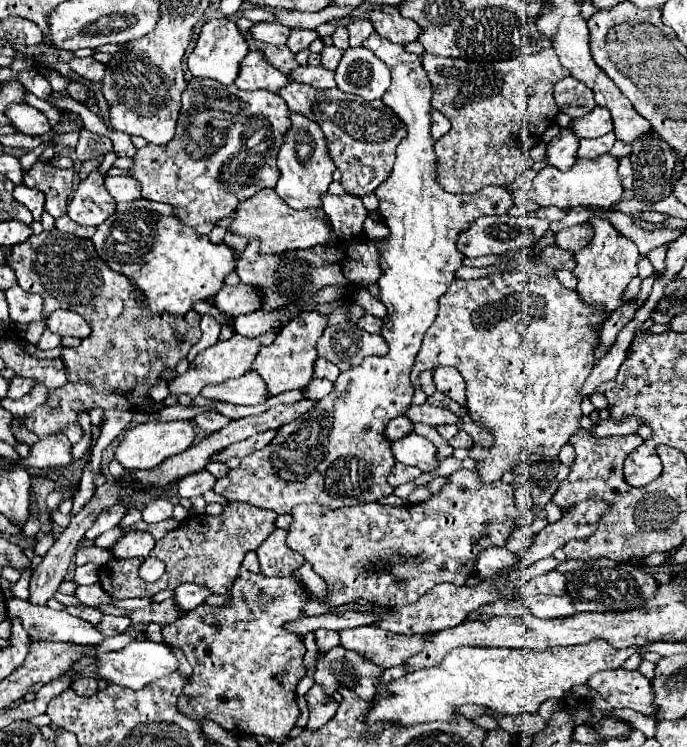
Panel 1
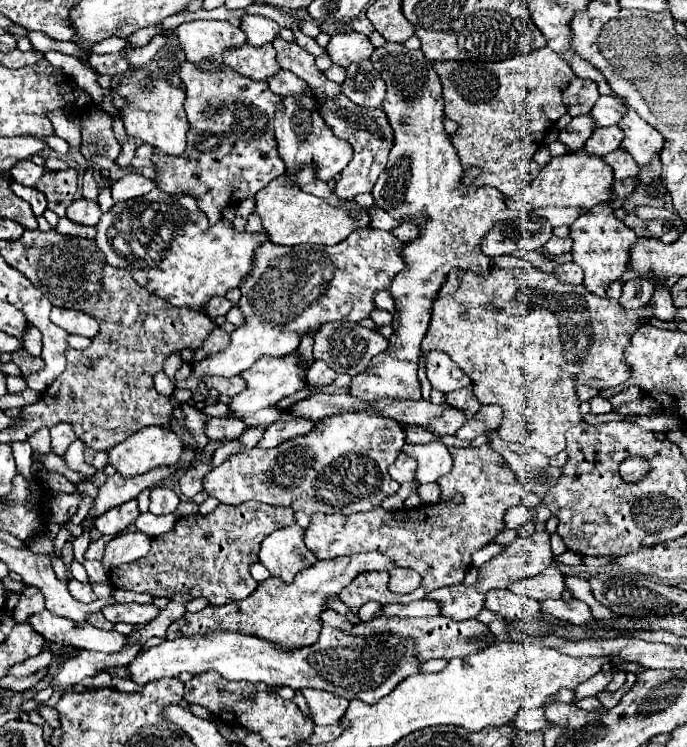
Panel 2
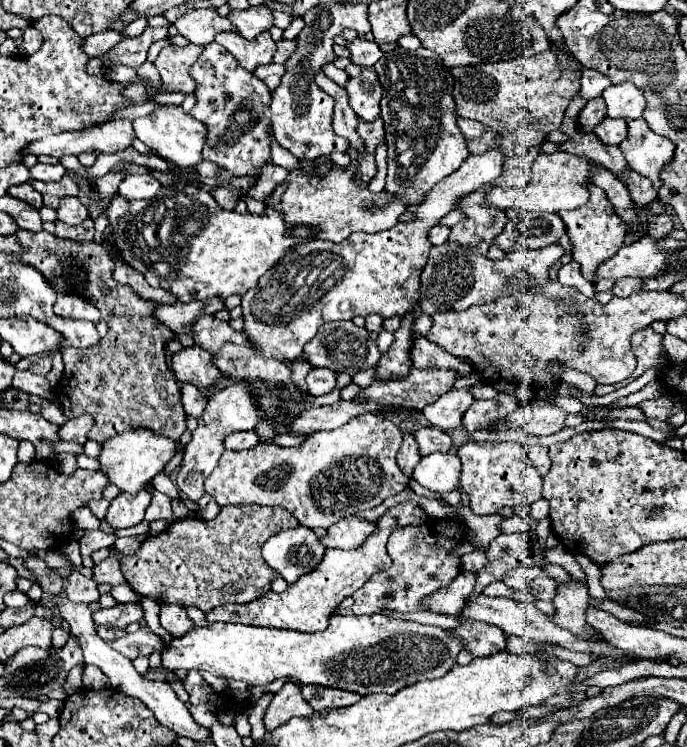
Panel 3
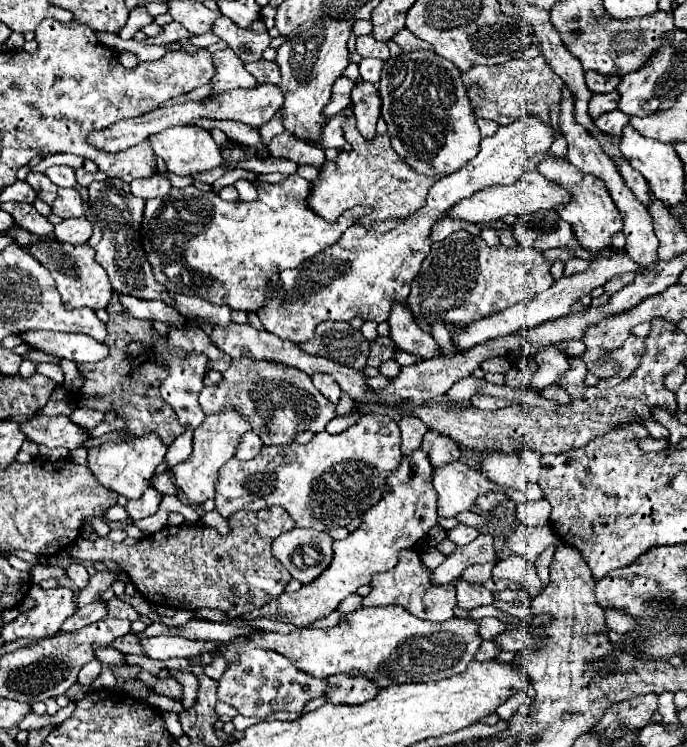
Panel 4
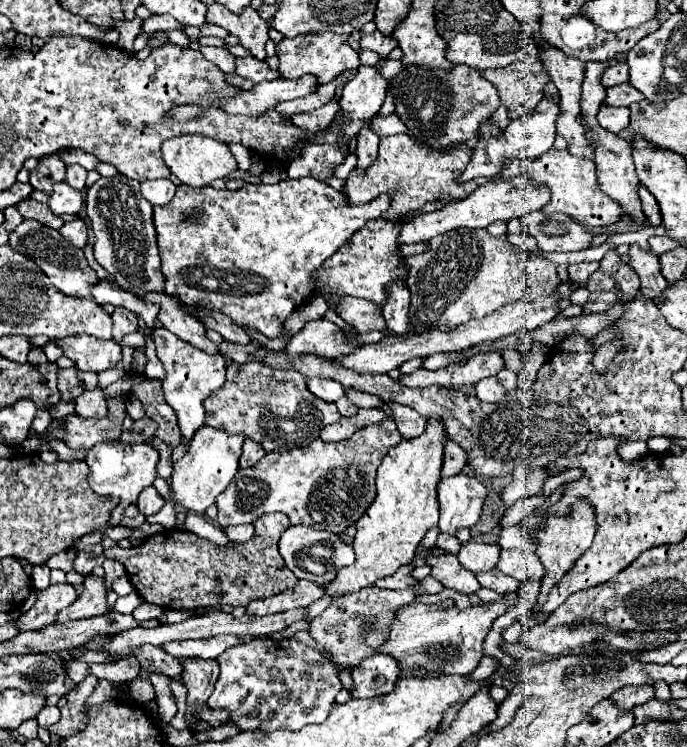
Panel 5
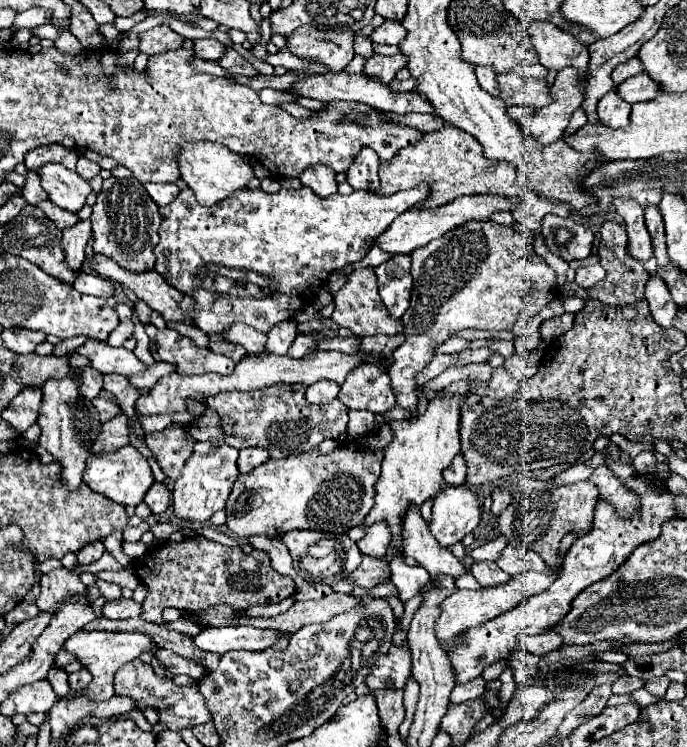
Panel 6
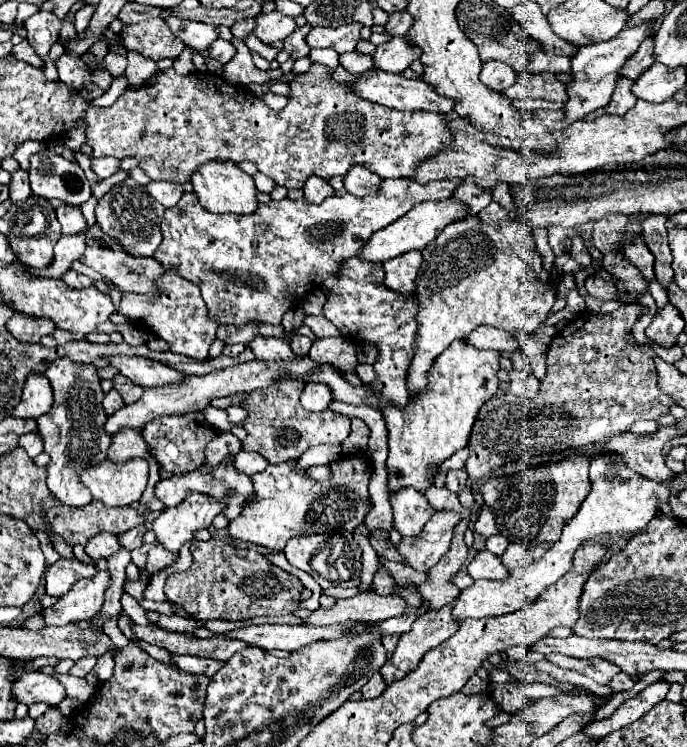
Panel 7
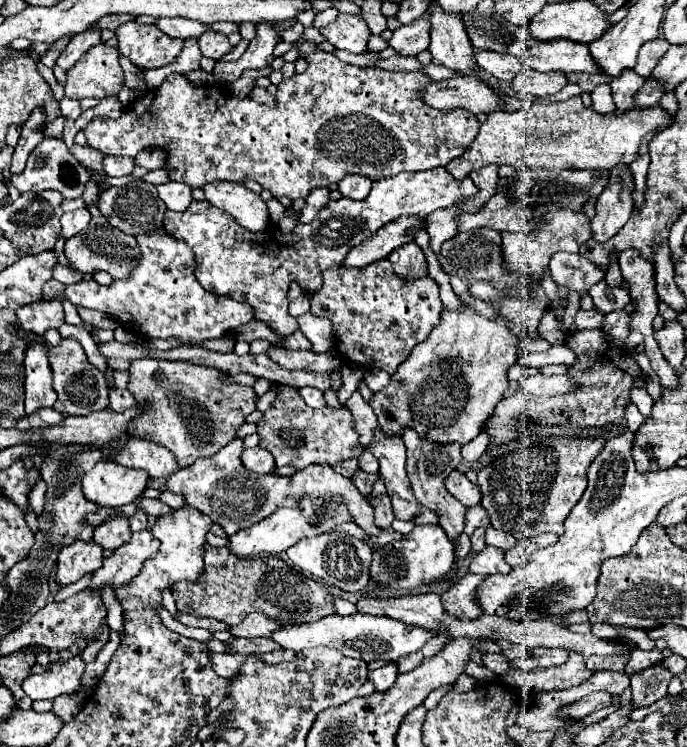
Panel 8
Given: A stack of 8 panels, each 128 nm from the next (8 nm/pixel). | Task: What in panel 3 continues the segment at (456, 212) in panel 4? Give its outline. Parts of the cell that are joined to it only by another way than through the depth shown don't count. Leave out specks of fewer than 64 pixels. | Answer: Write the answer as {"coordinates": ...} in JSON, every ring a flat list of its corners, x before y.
{"coordinates":[[540,154,538,162,534,166,536,178,526,188,498,188,494,186,488,196,486,204,508,210,508,208,522,208,522,210,538,210,538,212,560,212,560,210,572,210,578,206,584,206,590,198,588,184,592,182,592,166,586,158,576,158,574,154]]}

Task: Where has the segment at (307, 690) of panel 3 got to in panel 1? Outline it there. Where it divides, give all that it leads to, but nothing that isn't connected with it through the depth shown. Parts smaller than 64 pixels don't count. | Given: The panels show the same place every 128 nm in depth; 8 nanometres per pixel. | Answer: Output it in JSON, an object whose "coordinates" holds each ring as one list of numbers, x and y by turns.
{"coordinates":[[316,684,306,692,304,698,306,698,308,710,310,710,310,718,308,718,308,724,306,724,308,730,322,728,338,710,338,702,332,696,324,694,324,690]]}

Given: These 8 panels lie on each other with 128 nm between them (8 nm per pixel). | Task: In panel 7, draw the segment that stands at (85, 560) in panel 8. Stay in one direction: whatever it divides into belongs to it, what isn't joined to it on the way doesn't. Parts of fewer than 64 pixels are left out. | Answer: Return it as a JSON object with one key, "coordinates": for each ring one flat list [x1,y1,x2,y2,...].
{"coordinates":[[58,560,56,564,48,566,44,578,46,578,46,594,48,596,64,596,68,588,78,582,80,578,92,578,96,574,94,566,86,566,80,560]]}

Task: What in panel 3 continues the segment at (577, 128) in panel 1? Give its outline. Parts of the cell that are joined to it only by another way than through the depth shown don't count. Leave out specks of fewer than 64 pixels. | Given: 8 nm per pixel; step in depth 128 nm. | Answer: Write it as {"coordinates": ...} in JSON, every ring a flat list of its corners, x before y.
{"coordinates":[[622,82,618,86,606,88,602,98,606,102,608,118,624,118,624,120,642,118,646,100,644,94,636,86,632,86,632,82]]}

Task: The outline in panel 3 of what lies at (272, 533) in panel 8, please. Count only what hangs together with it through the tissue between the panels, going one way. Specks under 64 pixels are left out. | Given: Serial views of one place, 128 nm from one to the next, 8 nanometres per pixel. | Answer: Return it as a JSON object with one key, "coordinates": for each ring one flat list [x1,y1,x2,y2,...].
{"coordinates":[[358,414,344,426,330,432,310,434,300,446,280,448,274,444,260,442,250,450,226,450,218,460,218,466,204,480,204,490,220,504,260,504,260,506,282,506,290,510,302,526,308,528,328,528,340,518,356,516,362,510,382,504,388,496,402,492,410,478,404,478,396,470,396,454,402,446,400,428,376,414]]}

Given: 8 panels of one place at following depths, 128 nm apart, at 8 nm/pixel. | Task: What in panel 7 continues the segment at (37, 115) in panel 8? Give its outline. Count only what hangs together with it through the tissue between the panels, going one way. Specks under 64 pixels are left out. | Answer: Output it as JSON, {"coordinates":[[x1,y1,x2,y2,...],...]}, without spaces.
{"coordinates":[[18,170,12,174,12,182,10,182,10,200,12,204,22,202,24,198,28,198,30,192,30,184,28,184,28,172]]}

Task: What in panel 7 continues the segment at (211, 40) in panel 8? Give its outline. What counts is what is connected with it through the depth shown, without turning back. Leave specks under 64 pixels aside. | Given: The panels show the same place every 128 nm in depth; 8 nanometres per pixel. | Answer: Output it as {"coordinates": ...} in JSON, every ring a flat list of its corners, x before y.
{"coordinates":[[218,38,214,44,212,44,212,50,210,50,210,58,216,58,220,64,228,64,232,58,234,58,236,50,230,42]]}

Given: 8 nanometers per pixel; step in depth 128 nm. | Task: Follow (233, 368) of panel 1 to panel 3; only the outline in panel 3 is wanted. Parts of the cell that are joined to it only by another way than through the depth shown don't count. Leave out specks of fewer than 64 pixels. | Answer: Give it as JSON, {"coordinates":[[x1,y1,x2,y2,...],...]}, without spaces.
{"coordinates":[[488,150,480,156,468,156,466,162,448,178,438,182,424,198,424,202,418,206,418,220,412,220,408,224,396,224,390,230,366,234,356,232,350,234,344,242,334,244,328,240,310,240,300,242,288,250,276,266,272,266,264,276,260,276,254,290,248,290,248,294,242,296,242,312,244,312,244,328,248,342,262,358,276,358,280,362,288,362,292,358,302,356,302,348,306,342,310,342,318,328,324,322,330,320,352,320,356,316,368,316,368,314,382,314,384,318,390,316,404,316,406,312,416,314,416,292,420,286,420,274,426,266,428,252,432,248,428,240,428,230,438,224,442,216,446,216,450,210,456,208,456,202,476,190,482,184,496,184,496,180,502,174,502,154,498,150]]}

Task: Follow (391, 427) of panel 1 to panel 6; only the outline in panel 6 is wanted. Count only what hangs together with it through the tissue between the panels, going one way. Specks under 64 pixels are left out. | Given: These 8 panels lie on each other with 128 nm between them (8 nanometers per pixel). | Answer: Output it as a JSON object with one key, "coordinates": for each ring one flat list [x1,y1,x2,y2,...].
{"coordinates":[[458,454,452,464,444,470,444,482,450,484,450,486,458,486,458,484,464,484,466,480,466,462,464,462,464,456]]}

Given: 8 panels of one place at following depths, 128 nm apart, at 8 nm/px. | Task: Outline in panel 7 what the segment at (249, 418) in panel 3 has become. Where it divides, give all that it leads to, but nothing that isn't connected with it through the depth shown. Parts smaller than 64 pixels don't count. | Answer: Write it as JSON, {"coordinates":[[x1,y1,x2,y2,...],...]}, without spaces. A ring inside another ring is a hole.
{"coordinates":[[224,432,224,434,220,434,208,442,208,446,204,450,206,464,214,468,222,462,230,462,238,452,240,452,240,440,234,434],[190,492,178,506,166,508,156,520,152,530,156,532,156,540,162,542,164,548,178,552,184,542,190,542,194,532,200,528,208,528,216,514,226,508,222,500,216,500,208,494]]}

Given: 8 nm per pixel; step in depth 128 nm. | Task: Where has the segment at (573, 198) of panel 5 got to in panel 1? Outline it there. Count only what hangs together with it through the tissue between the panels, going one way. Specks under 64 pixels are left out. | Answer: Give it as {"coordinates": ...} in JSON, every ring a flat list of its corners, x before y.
{"coordinates":[[592,220,594,226,594,238,592,242,584,248,578,250,576,256,576,268,574,268,574,276,578,278,578,286,576,292,580,296,580,300,590,306,594,312,602,312,604,320,618,310,624,304,624,290,628,286,628,282,636,276,636,262,638,262,638,248,636,244,622,236,608,220]]}

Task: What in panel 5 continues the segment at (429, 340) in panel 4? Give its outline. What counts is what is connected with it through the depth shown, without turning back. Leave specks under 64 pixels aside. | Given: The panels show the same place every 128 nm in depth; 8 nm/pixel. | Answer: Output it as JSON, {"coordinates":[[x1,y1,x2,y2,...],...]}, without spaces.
{"coordinates":[[396,286,396,290,392,290,392,294,388,296,388,302,382,308,382,316,388,324,388,328,398,334,412,334,414,328,408,324,408,306,410,306,410,294,406,286]]}

